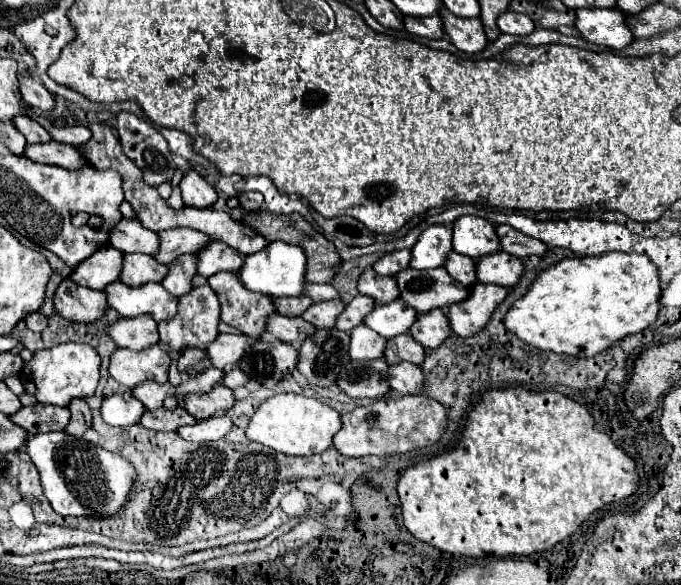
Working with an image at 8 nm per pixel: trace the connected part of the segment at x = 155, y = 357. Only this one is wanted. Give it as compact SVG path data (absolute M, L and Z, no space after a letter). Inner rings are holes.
M160 345L148 347L144 351L116 349L110 357L110 377L114 377L126 389L134 389L144 381L166 383L170 369L170 355L162 351Z

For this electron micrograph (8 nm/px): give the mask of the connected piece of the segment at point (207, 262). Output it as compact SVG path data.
M222 241L210 243L206 249L198 253L198 275L210 277L220 271L232 271L238 273L238 267L242 267L242 255L234 251L234 247L226 247Z

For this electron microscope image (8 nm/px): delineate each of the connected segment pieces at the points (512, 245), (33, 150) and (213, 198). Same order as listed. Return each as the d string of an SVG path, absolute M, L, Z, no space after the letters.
M496 225L496 233L500 237L502 251L506 251L514 257L524 259L524 257L530 257L530 255L546 255L548 253L546 243L532 239L528 235L522 235L520 231L516 231L510 225Z
M58 141L28 145L26 157L32 161L38 161L38 163L66 167L66 169L78 169L78 167L86 165L86 159L82 157L82 153L76 147L66 145L66 143L58 143Z
M188 171L180 183L184 205L196 207L196 209L210 209L218 201L218 193L214 187L200 177L196 171Z

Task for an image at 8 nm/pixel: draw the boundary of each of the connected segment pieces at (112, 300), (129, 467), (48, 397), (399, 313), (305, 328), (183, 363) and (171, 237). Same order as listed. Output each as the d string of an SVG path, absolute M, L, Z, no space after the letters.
M122 281L106 287L108 305L122 317L150 315L158 323L172 319L178 311L178 297L170 295L160 283L146 283L142 287L126 287Z
M64 431L34 435L28 439L26 447L40 473L44 495L58 515L106 519L124 511L136 479L134 465L128 459L122 459L120 455L84 439L76 439Z
M60 343L52 349L42 349L34 353L32 361L24 363L22 373L30 383L30 393L38 403L68 407L72 399L92 397L100 381L100 359L94 347L82 343Z
M396 299L388 305L376 305L374 311L364 319L364 325L368 325L386 339L392 339L396 335L410 333L414 317L418 317L418 313L402 299Z
M274 313L268 319L268 333L300 349L302 341L306 341L306 337L312 337L316 333L316 327L312 323L306 323L302 317L284 317Z
M184 349L180 353L180 359L178 359L178 371L186 371L186 367L194 367L198 365L200 361L206 359L206 353L200 351L200 349Z
M190 227L166 229L166 231L160 231L158 235L160 235L160 253L156 255L156 259L166 265L178 259L178 255L198 253L202 247L206 247L204 243L214 241L208 235L202 235L200 231L194 231Z

